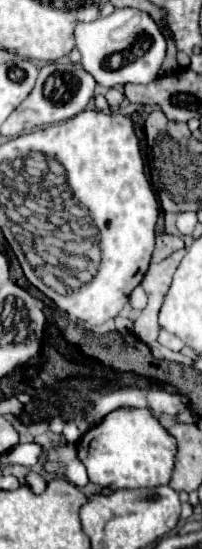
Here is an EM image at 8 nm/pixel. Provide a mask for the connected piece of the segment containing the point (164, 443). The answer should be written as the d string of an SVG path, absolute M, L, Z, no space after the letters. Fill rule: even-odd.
M145 408L113 410L99 426L85 432L77 442L77 450L89 480L111 490L169 484L175 462L175 438L169 436L151 410Z

